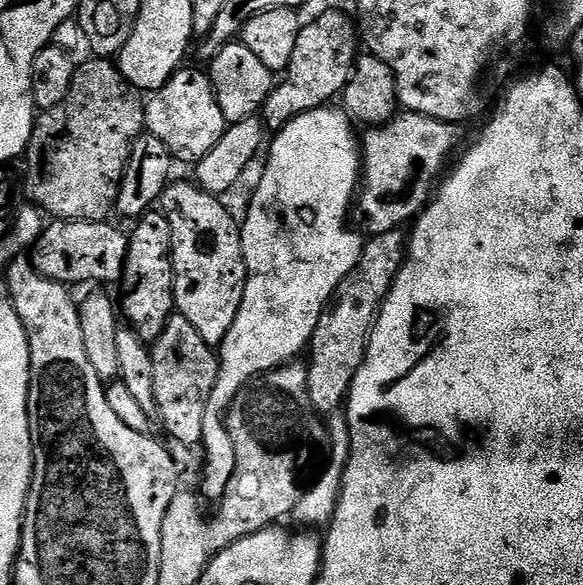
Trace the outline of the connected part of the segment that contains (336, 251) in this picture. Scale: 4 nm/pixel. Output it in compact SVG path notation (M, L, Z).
M323 107L306 111L299 114L292 121L287 122L279 132L271 138L270 144L266 149L265 170L262 176L262 183L258 186L258 191L254 193L253 202L250 203L249 217L241 224L240 238L242 239L242 255L246 259L246 267L248 268L248 281L244 285L244 298L242 299L242 307L238 307L238 315L234 315L234 323L230 327L230 331L226 331L226 339L218 346L218 360L220 362L220 370L218 371L218 379L214 383L214 391L210 391L210 403L206 407L206 423L204 424L204 440L203 448L208 448L208 466L204 469L204 493L212 500L212 503L219 502L228 490L228 484L233 475L236 474L236 452L230 448L228 439L228 427L226 424L226 414L232 405L232 401L239 395L241 389L248 384L254 377L263 377L265 373L269 373L271 369L279 369L280 366L286 365L297 360L296 357L300 352L309 348L312 336L314 335L314 327L318 327L318 319L322 315L322 311L328 305L328 300L334 295L334 291L342 283L342 279L346 279L346 275L350 275L350 271L354 271L354 267L358 263L358 259L364 254L365 238L359 237L354 230L348 229L348 208L353 208L354 198L358 193L358 186L362 176L362 145L358 140L358 133L354 128L354 122L343 108Z

